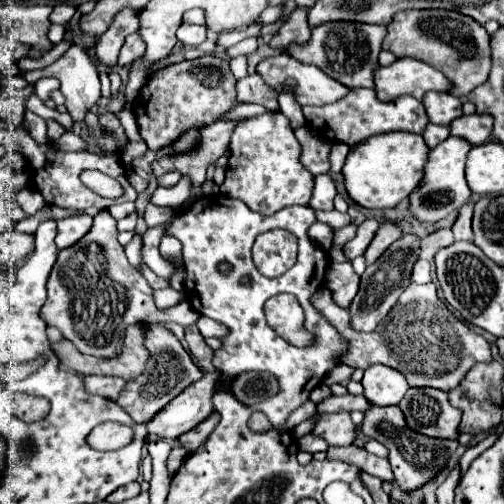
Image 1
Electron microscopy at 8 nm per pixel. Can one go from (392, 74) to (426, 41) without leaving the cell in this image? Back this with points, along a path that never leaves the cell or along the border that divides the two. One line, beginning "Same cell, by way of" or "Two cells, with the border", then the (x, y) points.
Two cells, with the border (396, 58), (410, 57), (418, 59), (438, 69), (441, 73), (445, 74), (445, 77), (452, 84), (452, 88), (448, 92)

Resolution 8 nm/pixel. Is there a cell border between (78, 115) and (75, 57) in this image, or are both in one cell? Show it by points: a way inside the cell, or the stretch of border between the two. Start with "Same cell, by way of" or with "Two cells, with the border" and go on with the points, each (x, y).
Same cell, by way of (73, 86)

